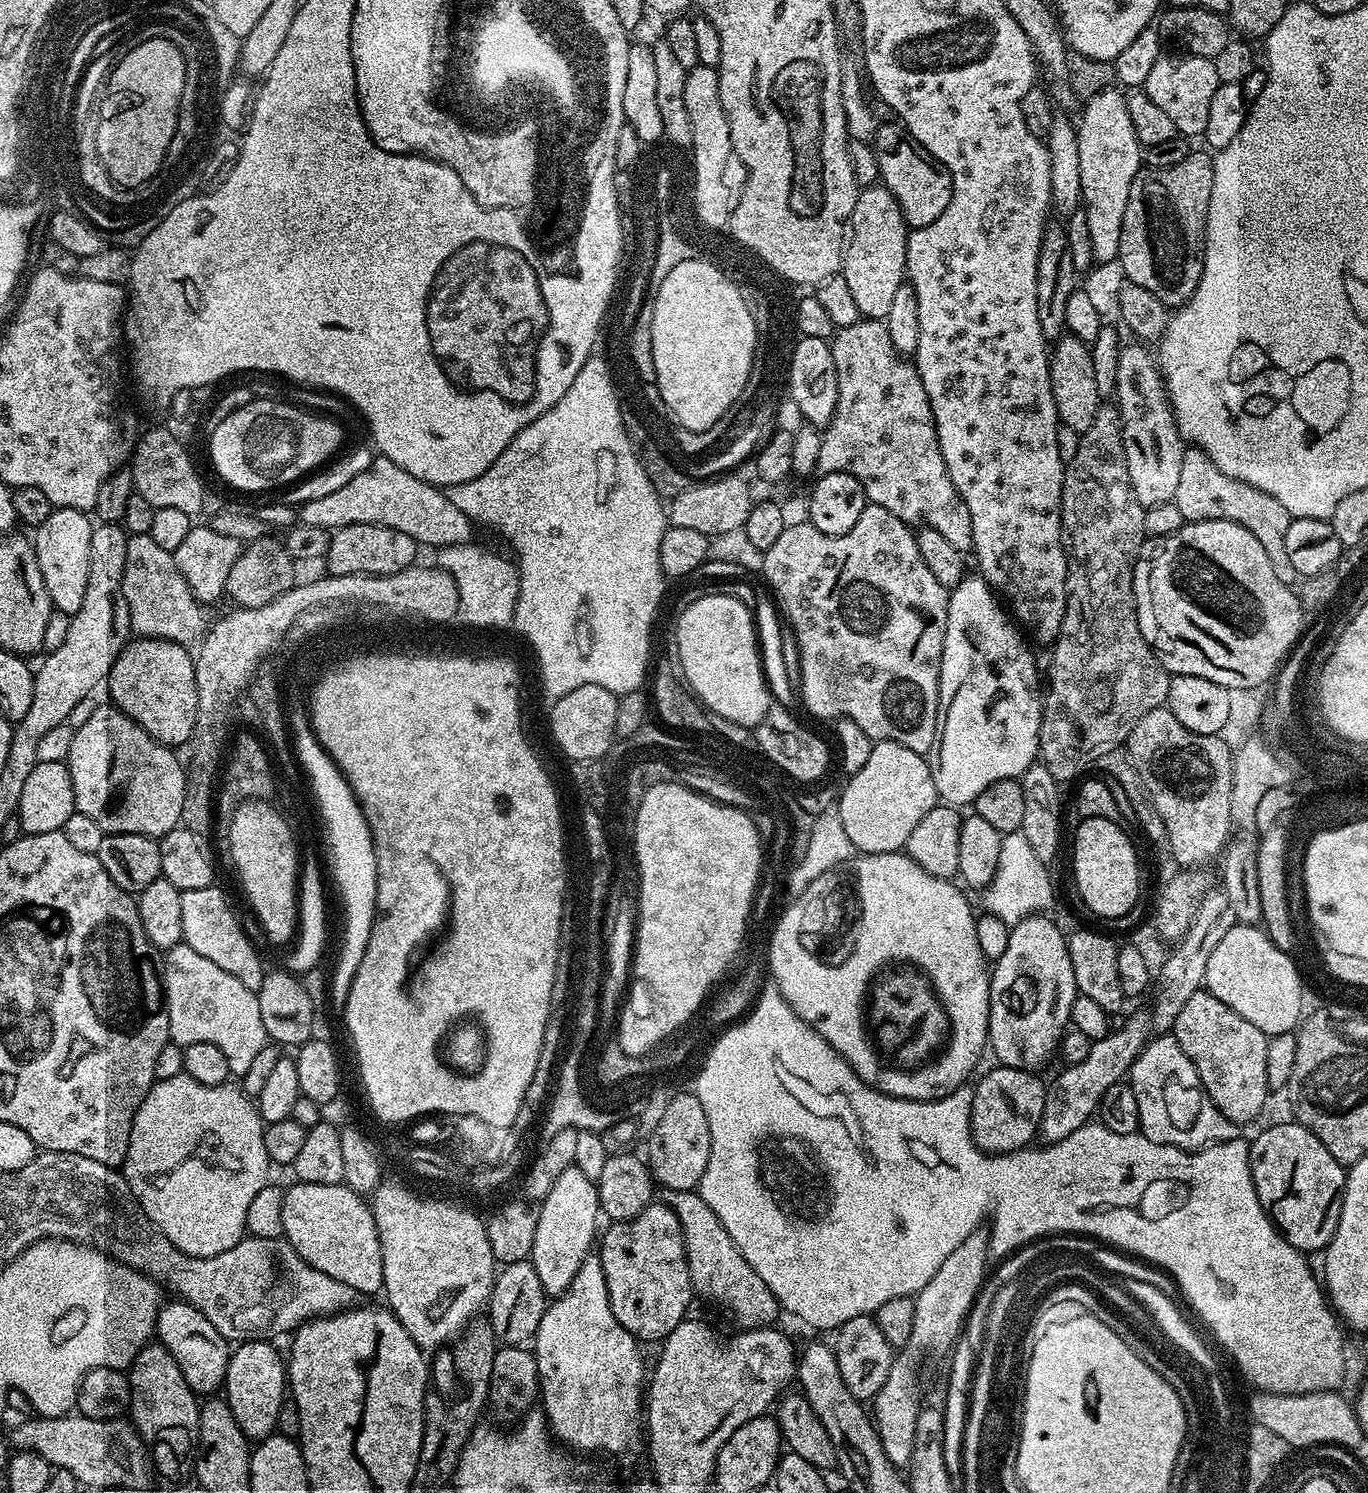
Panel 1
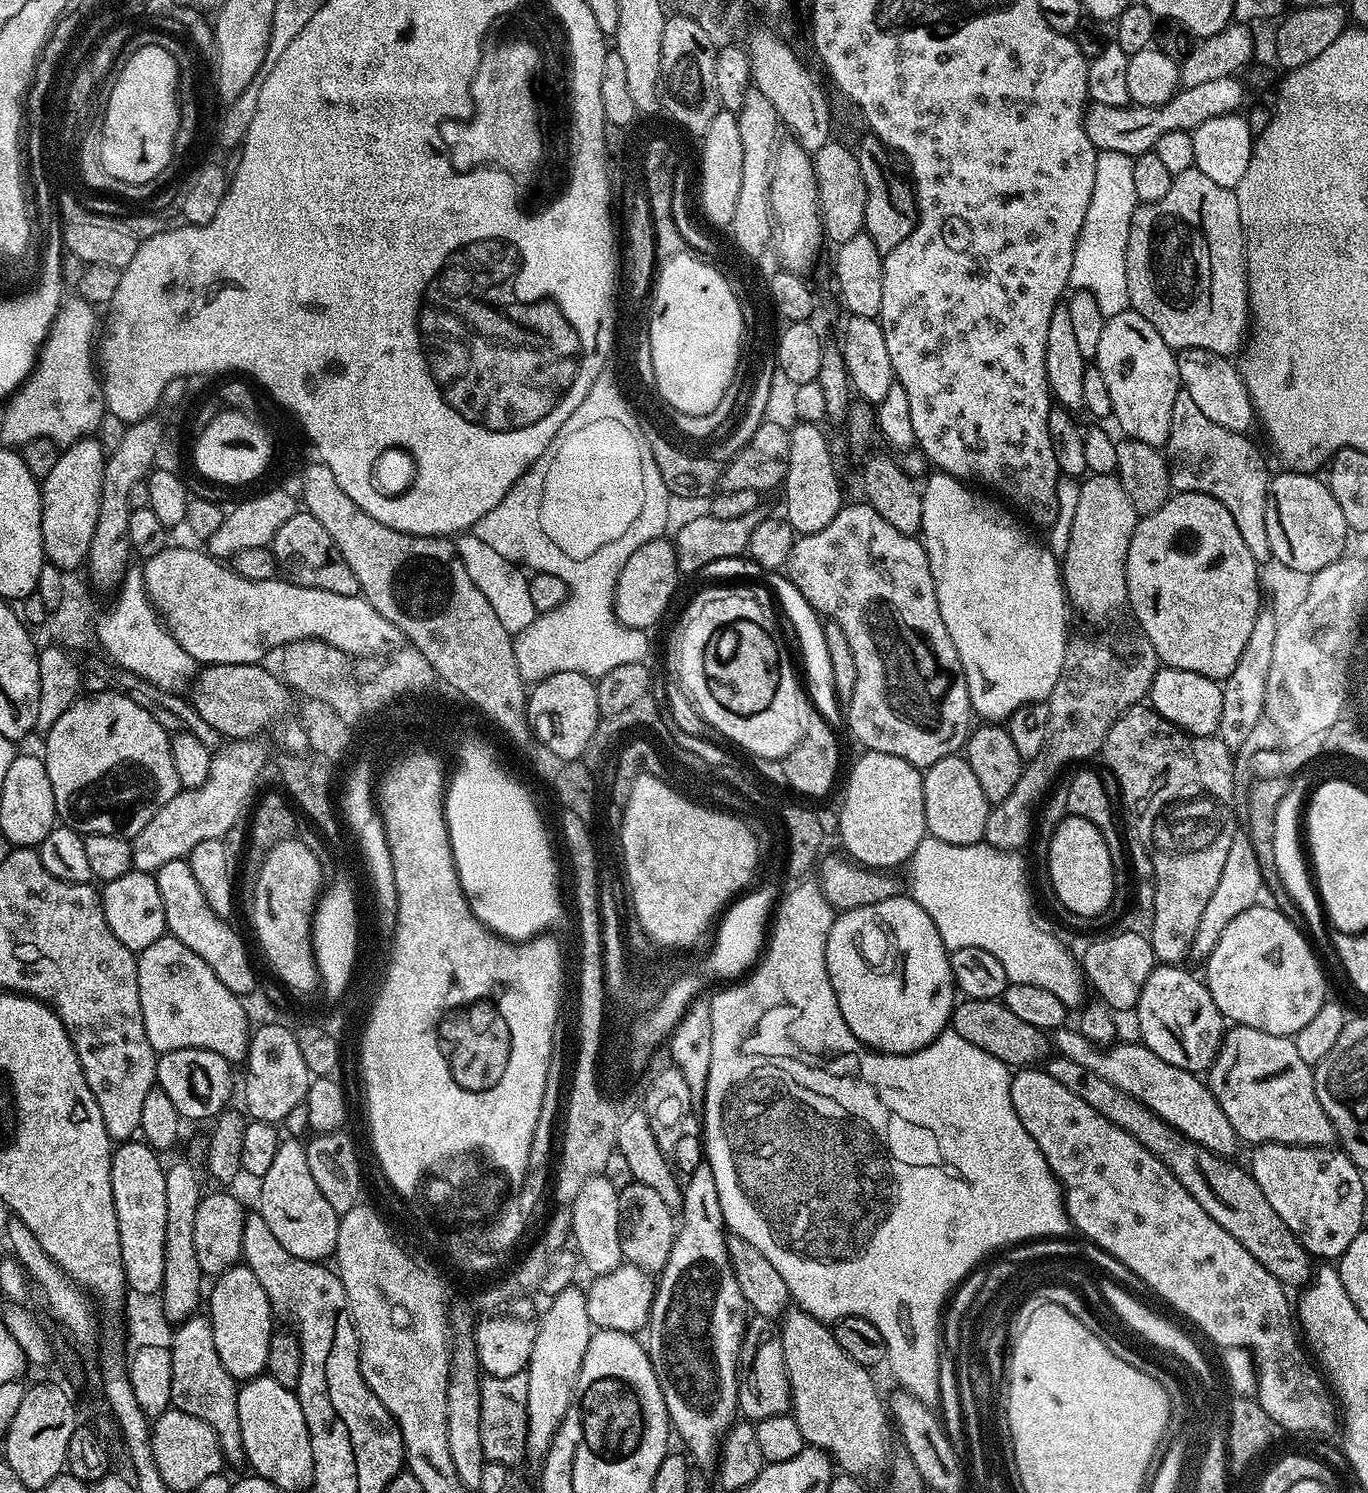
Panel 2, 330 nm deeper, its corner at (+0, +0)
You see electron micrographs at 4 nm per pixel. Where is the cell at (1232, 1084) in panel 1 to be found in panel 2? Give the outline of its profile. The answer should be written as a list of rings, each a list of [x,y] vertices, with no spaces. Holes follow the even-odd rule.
[[[1237,1024],[1225,1031],[1220,1053],[1206,1073],[1206,1083],[1218,1106],[1222,1106],[1222,1114],[1226,1114],[1230,1126],[1234,1126],[1237,1137],[1243,1143],[1245,1140],[1248,1146],[1297,1144],[1303,1148],[1326,1148],[1337,1143],[1336,1131],[1318,1102],[1318,1094],[1314,1094],[1313,1071],[1313,1065],[1302,1062],[1293,1037],[1266,1034],[1245,1024]]]

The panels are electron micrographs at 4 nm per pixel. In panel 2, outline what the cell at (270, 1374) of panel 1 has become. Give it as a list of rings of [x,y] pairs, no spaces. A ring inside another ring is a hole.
[[[247,1266],[228,1268],[220,1276],[215,1277],[212,1293],[206,1296],[206,1315],[212,1321],[214,1330],[214,1346],[218,1346],[218,1358],[222,1358],[222,1366],[237,1382],[247,1382],[256,1376],[265,1375],[270,1354],[270,1338],[274,1331],[274,1313],[270,1298],[266,1298],[266,1290],[262,1290],[262,1282],[254,1278]]]

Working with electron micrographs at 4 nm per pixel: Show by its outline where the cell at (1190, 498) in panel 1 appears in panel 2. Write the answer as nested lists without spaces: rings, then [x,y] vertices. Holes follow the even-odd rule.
[[[1181,390],[1174,398],[1174,414],[1170,418],[1170,434],[1166,445],[1166,459],[1170,482],[1176,492],[1197,492],[1218,498],[1230,510],[1246,550],[1250,550],[1257,565],[1272,560],[1270,537],[1266,534],[1266,498],[1270,471],[1264,456],[1248,441],[1243,432],[1235,432],[1210,422],[1198,410],[1190,394]]]

